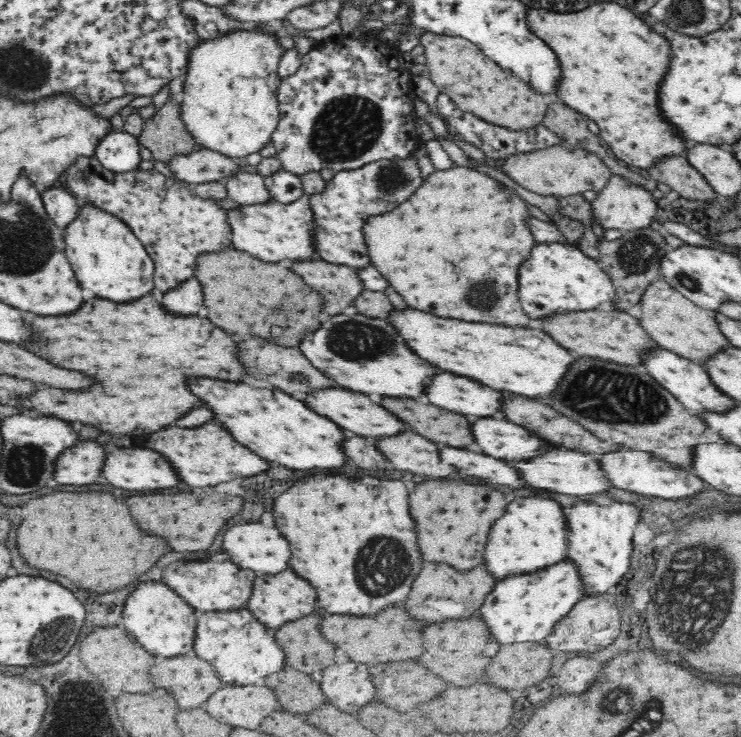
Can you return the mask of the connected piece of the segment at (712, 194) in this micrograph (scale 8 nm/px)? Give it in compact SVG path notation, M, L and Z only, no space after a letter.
M684 156L660 160L656 168L648 168L647 171L658 183L670 186L674 192L688 200L716 202L720 198L708 179Z

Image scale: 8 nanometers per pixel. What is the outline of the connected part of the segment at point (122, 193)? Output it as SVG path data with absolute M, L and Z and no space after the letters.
M86 158L86 160L78 160L74 164L74 168L70 168L68 180L64 180L64 188L66 188L66 184L70 186L70 192L80 196L82 200L92 200L92 202L100 204L102 208L106 208L108 212L120 216L140 236L140 240L148 248L150 256L154 258L154 264L156 264L154 286L160 292L178 288L182 282L186 282L184 278L192 278L194 270L198 268L196 266L198 256L202 256L206 252L222 252L222 250L228 250L234 246L232 244L232 226L228 222L228 210L224 210L218 202L200 198L188 186L182 186L176 180L166 178L160 172L136 170L136 172L128 172L128 174L112 174L106 168L102 168L96 158Z

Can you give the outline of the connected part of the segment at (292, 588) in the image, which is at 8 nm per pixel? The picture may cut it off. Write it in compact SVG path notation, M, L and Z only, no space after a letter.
M284 570L274 576L256 578L254 588L252 588L252 596L248 600L250 614L254 618L258 618L260 624L272 626L272 628L276 628L284 622L308 616L310 612L314 612L314 608L316 608L316 592L312 590L312 586L306 580L298 578L292 570Z

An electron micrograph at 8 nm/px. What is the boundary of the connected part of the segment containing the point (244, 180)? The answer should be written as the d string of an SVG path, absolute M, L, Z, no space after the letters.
M240 172L223 182L230 194L230 200L238 202L238 205L252 206L274 201L266 188L264 177L258 173Z

